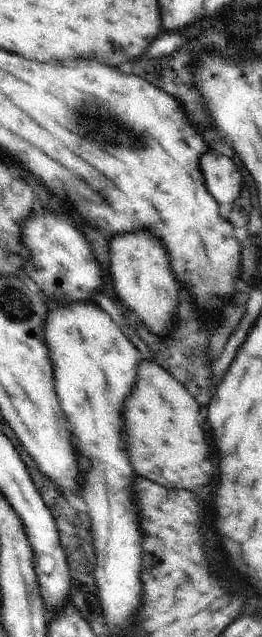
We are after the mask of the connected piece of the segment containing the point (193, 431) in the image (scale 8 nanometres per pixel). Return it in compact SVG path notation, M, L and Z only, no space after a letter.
M143 360L137 366L137 380L135 386L129 394L129 398L123 402L123 418L125 418L125 440L127 440L127 456L129 462L133 464L133 470L145 478L149 478L151 482L157 482L165 488L185 488L189 484L189 490L195 486L203 486L209 482L209 474L201 468L201 464L207 460L207 456L211 454L211 444L205 442L205 432L199 426L199 412L197 412L199 404L195 402L195 398L185 390L185 386L181 382L177 382L171 374L167 374L163 368L159 368L159 364Z

